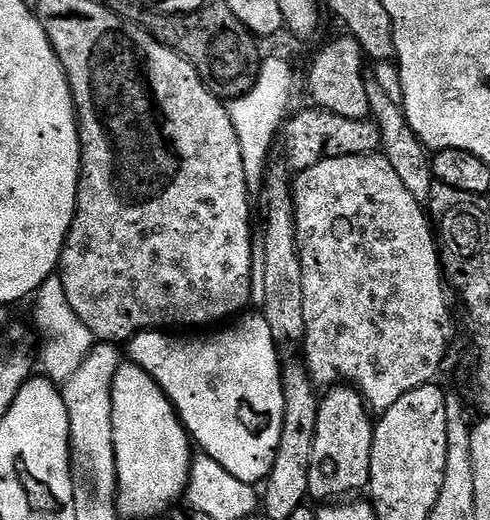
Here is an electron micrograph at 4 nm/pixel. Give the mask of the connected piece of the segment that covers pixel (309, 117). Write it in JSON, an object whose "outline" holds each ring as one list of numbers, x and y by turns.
{"outline":[[321,109,302,111,299,115,291,114,284,123,284,137,286,133,286,159,291,172,297,173,316,165,321,159,332,157,352,157,353,155,373,155,381,152,382,141,380,129,373,119,353,119,352,117,339,117,337,113,328,113]]}

